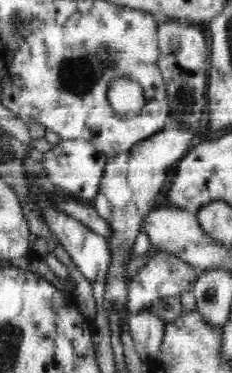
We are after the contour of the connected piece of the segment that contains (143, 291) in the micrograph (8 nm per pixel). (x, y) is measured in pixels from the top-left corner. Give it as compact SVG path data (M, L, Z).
M156 250L136 275L132 277L125 311L128 312L128 315L138 313L148 309L152 303L159 299L181 296L184 292L193 288L199 272L200 269L179 260L172 253Z

